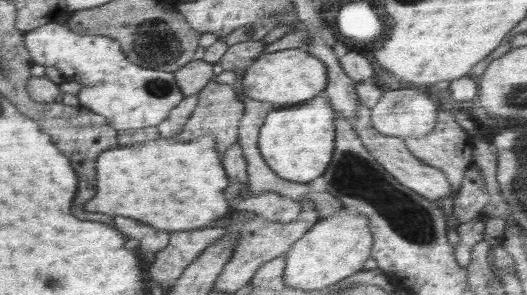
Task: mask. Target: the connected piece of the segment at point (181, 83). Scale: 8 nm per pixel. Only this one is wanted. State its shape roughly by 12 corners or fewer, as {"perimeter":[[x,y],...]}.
{"perimeter":[[193,60],[175,72],[185,97],[196,95],[216,75],[213,65]]}

